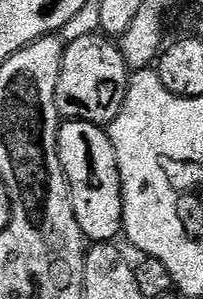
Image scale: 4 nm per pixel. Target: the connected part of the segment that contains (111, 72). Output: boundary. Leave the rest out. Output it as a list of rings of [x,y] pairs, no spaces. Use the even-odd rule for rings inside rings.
[[[81,32],[74,40],[67,42],[64,47],[64,58],[60,64],[58,71],[58,83],[54,87],[54,103],[58,107],[61,118],[69,121],[89,121],[101,127],[107,127],[112,124],[112,120],[118,115],[118,111],[122,111],[122,103],[126,99],[126,91],[130,84],[130,70],[126,62],[124,62],[123,55],[120,53],[119,44],[115,40],[109,39],[107,36],[101,35],[99,32],[84,33]]]

